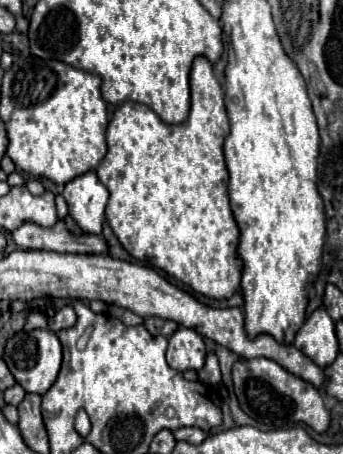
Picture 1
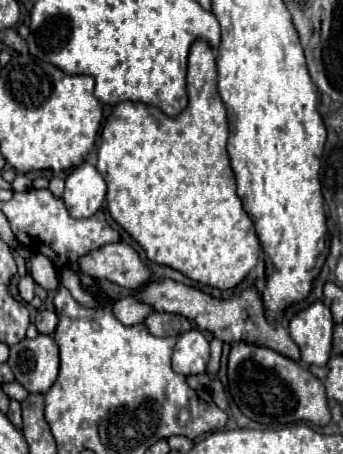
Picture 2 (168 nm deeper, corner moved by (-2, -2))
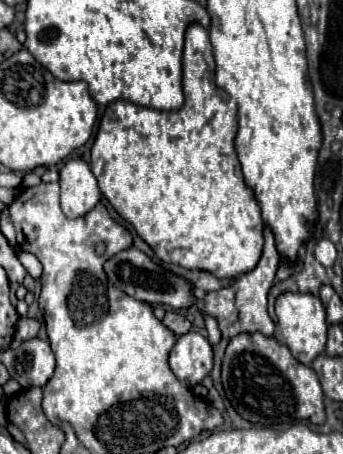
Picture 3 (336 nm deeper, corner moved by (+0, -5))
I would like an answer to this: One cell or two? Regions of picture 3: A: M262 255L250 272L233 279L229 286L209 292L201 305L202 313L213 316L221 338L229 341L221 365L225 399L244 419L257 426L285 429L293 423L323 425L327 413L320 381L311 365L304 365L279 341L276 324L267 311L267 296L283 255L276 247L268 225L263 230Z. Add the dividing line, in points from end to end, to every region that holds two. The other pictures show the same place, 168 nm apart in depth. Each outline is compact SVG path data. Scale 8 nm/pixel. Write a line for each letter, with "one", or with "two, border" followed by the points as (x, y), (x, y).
A: two, border (276, 336), (266, 335), (256, 330), (244, 331), (238, 333), (229, 341)

